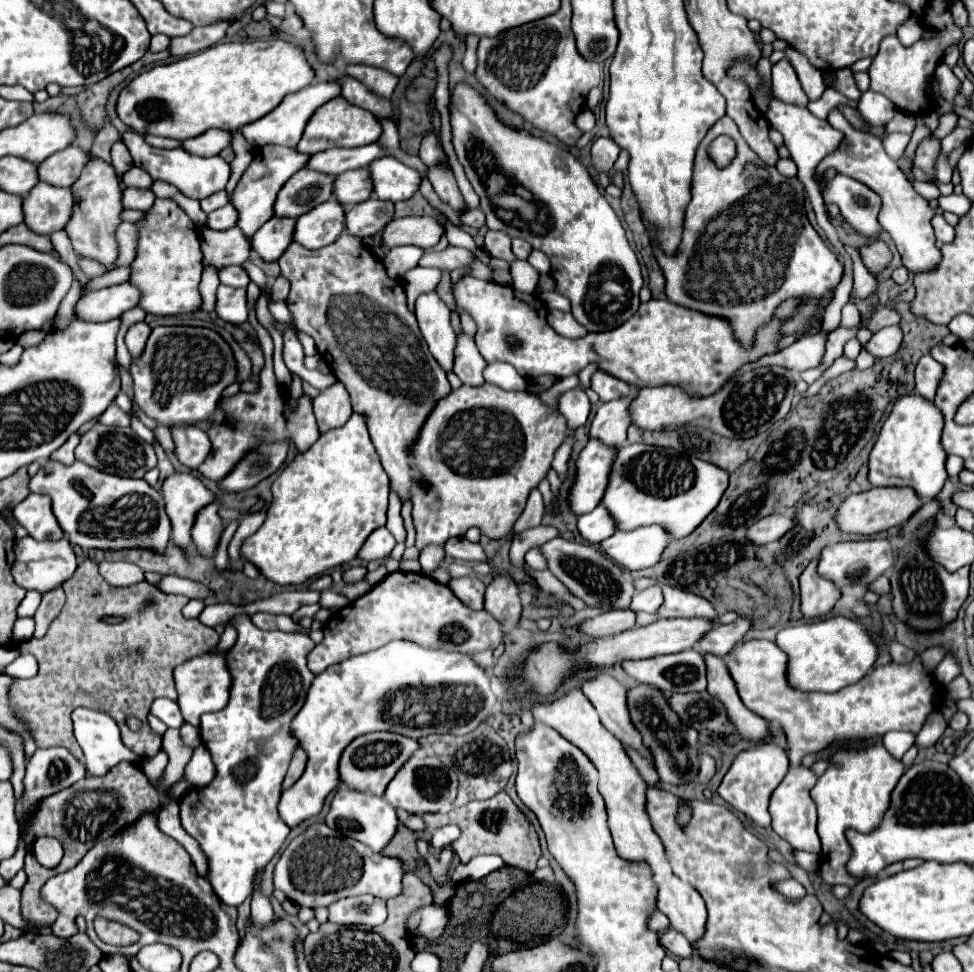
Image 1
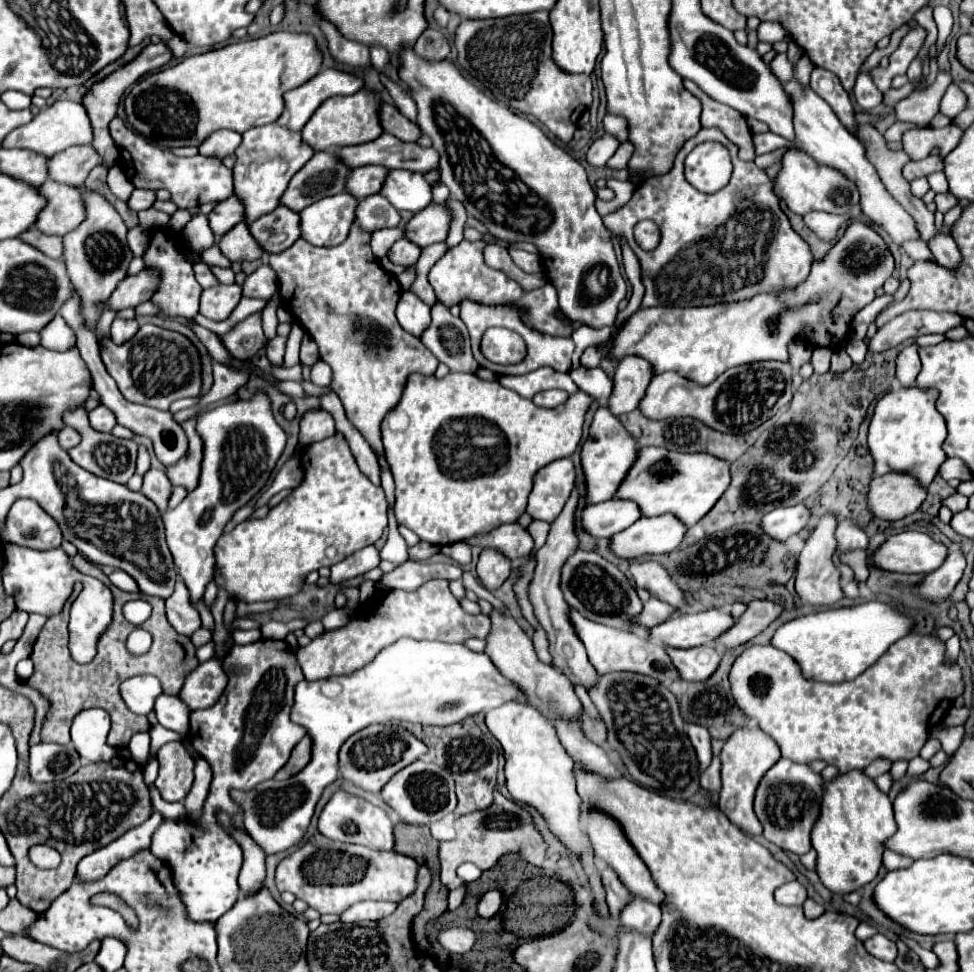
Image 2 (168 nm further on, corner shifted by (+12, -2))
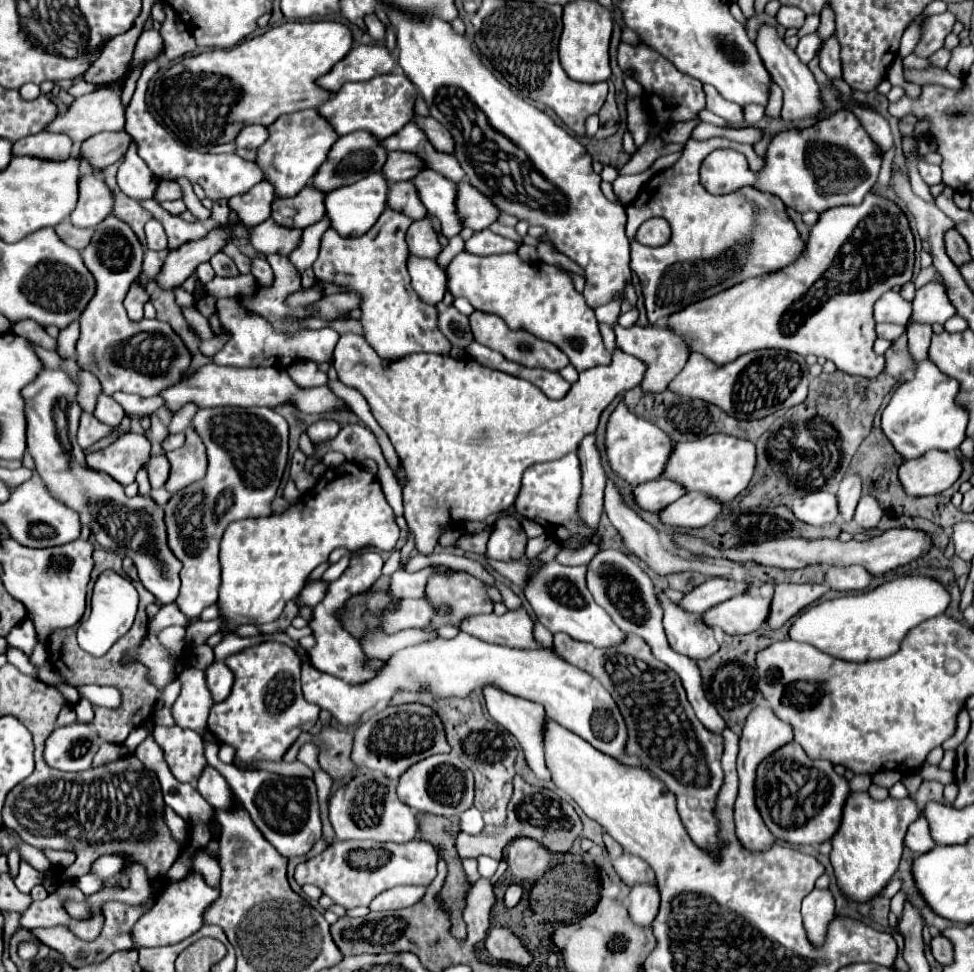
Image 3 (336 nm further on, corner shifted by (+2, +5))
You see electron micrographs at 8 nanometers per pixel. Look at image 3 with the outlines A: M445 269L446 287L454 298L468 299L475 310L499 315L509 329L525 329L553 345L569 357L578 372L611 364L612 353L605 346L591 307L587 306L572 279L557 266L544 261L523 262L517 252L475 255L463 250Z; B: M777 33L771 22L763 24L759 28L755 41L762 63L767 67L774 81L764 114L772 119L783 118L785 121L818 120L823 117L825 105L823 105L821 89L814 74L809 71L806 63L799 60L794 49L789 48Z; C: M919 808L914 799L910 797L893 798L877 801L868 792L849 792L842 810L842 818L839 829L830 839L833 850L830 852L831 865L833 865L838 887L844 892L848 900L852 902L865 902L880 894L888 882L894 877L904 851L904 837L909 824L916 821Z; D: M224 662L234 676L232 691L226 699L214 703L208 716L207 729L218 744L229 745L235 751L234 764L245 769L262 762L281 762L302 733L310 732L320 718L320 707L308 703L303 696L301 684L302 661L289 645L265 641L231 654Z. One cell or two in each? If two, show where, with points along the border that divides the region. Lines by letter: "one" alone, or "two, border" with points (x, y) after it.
A: one
B: two, border (774, 84), (781, 90), (782, 95), (780, 117)
C: one
D: one

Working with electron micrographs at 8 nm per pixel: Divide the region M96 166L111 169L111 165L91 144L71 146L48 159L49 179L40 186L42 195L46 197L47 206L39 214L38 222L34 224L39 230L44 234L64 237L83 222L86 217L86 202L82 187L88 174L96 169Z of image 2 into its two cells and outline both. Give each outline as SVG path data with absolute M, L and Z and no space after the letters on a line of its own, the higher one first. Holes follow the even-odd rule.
M91 144L71 146L48 159L49 179L82 188L96 166L111 169L111 165Z
M47 179L40 191L46 197L47 206L34 225L44 234L64 237L83 222L86 202L82 188Z

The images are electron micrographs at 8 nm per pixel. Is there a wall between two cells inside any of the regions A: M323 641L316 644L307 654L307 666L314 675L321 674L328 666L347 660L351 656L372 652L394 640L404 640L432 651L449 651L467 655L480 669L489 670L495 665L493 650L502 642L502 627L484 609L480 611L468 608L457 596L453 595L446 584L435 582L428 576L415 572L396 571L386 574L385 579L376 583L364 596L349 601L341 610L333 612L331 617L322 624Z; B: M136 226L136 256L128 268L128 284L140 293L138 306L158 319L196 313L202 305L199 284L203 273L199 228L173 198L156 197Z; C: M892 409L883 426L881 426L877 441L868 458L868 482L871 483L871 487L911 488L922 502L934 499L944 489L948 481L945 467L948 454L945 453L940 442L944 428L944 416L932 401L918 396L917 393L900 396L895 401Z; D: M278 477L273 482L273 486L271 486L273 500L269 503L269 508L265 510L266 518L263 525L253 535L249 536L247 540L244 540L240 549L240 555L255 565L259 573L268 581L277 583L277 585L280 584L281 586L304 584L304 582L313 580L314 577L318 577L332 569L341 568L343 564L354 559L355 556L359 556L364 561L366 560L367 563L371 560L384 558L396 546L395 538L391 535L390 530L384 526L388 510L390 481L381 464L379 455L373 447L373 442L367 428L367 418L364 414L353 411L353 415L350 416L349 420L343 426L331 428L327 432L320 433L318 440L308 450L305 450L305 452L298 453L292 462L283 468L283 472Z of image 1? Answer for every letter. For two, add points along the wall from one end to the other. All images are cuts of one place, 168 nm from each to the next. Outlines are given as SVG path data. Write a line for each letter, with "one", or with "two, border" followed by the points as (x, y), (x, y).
A: one
B: one
C: one
D: two, border (383, 526), (377, 527), (364, 540), (358, 550), (358, 555)

